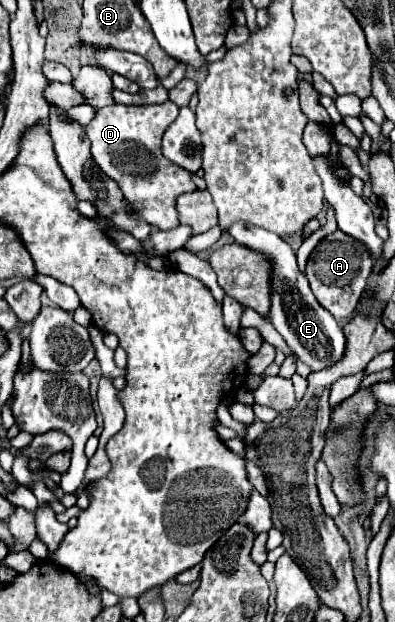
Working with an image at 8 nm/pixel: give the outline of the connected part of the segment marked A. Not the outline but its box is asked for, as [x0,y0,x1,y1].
[306,231,374,321]

